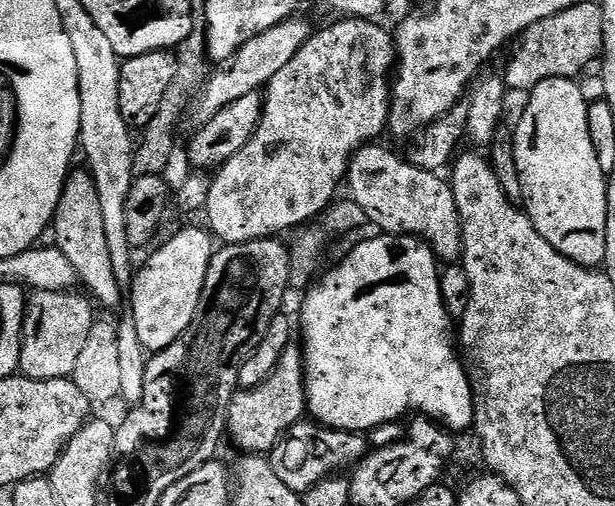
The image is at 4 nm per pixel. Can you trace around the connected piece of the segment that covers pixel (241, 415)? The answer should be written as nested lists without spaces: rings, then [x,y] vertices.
[[[292,343],[285,347],[285,355],[273,367],[273,375],[265,379],[252,389],[239,389],[235,398],[231,401],[231,410],[227,413],[227,433],[235,440],[235,445],[247,455],[267,455],[270,454],[273,446],[288,433],[298,421],[304,420],[308,412],[307,407],[307,368],[303,365],[303,346],[299,343]]]

